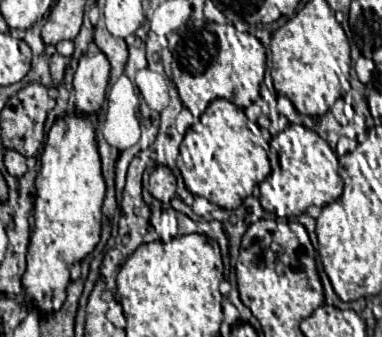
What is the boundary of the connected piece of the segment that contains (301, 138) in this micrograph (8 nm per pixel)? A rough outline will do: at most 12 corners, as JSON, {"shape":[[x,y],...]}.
{"shape":[[302,125],[272,137],[265,211],[300,216],[340,198],[338,157]]}

